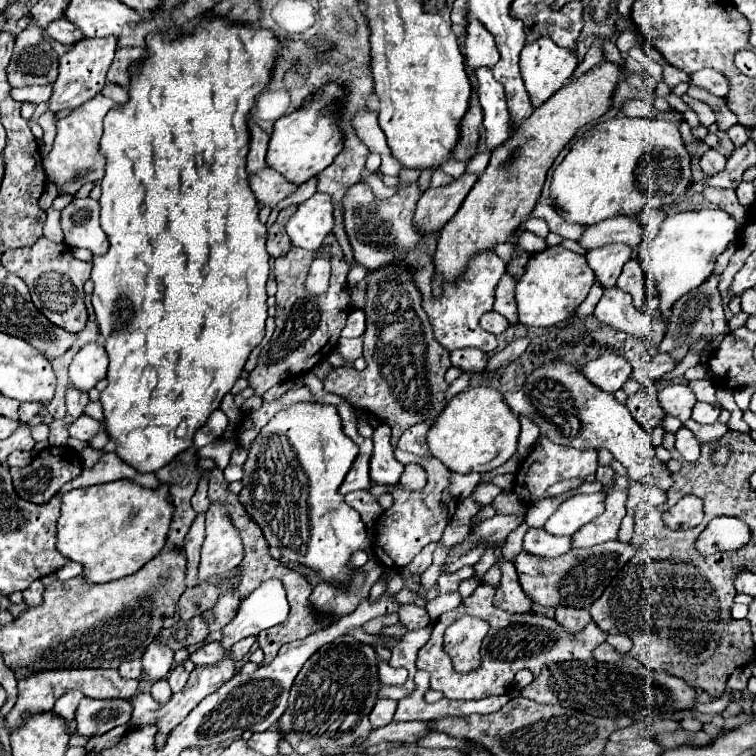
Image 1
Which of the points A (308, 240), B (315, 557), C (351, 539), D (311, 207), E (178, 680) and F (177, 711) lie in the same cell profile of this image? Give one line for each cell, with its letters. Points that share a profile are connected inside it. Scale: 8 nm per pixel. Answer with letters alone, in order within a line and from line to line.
A D
B C
E
F

